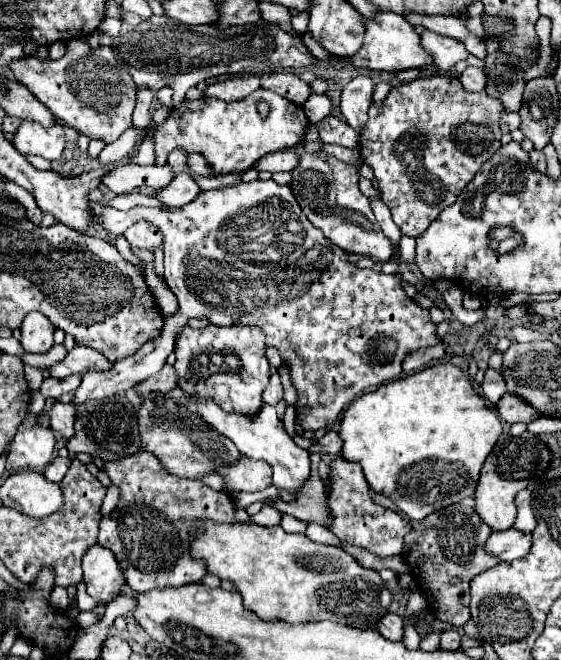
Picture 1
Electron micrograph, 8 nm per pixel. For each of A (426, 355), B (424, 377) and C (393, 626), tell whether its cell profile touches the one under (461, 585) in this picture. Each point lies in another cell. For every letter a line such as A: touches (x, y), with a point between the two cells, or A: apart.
A: apart
B: touches (434, 511)
C: apart

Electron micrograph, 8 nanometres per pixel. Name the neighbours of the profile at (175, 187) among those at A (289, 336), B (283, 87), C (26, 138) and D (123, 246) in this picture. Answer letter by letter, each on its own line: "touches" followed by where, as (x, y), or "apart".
A: touches (185, 204)
B: apart
C: apart
D: apart

